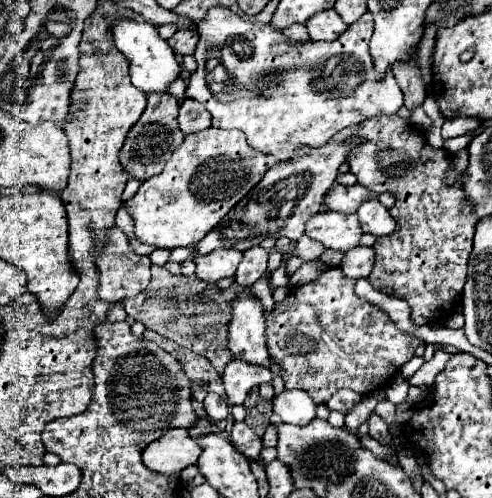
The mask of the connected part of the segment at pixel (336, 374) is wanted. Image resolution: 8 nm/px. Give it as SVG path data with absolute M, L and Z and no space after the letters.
M334 267L320 279L292 289L282 303L276 303L274 311L266 311L266 345L270 355L282 367L284 385L288 389L304 389L316 405L328 403L328 399L340 389L352 389L360 395L384 389L400 367L414 357L416 347L422 345L420 339L398 331L382 309L356 297L352 287L354 279L346 277L338 267Z

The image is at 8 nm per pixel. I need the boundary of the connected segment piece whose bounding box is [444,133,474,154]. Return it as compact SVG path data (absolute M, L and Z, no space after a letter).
M474 133L467 135L462 135L462 137L452 137L452 139L444 139L444 149L450 151L450 153L455 154L461 149L467 147L470 139L473 137Z

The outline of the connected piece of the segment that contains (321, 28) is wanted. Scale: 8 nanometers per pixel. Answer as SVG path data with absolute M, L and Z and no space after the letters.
M326 9L322 13L316 13L310 23L306 23L308 35L312 41L336 41L340 35L348 29L348 25L342 21L342 17L334 9Z

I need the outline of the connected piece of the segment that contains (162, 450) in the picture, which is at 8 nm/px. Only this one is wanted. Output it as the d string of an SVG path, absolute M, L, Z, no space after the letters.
M170 429L160 439L152 441L144 453L142 461L152 471L160 471L166 477L178 477L188 465L198 459L198 445L188 435L186 429Z

